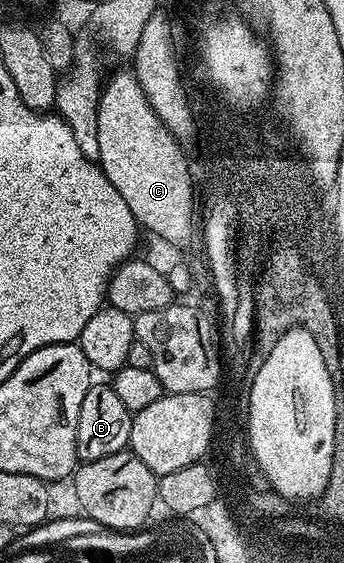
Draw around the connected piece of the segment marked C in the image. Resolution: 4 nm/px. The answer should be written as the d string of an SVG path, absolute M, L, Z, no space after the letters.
M131 71L116 72L103 81L98 102L100 169L122 194L137 225L168 244L188 244L198 228L198 216L189 203L191 192L176 137L158 118L148 96Z

